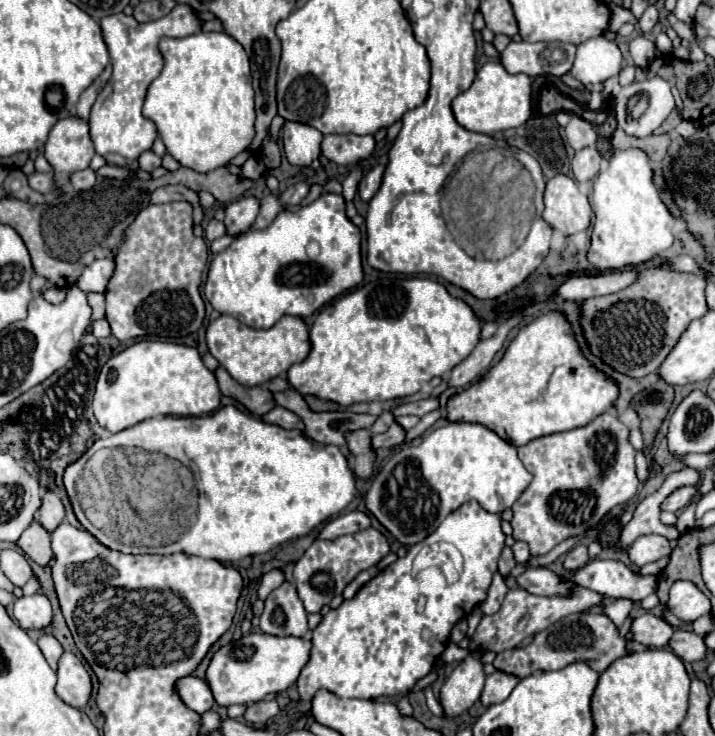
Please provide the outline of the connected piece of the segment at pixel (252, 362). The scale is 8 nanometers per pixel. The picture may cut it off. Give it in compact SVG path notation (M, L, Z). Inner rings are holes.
M220 315L206 329L206 343L220 365L242 385L262 385L288 371L290 365L306 359L310 351L308 327L300 317L284 315L270 329L252 329L232 315Z

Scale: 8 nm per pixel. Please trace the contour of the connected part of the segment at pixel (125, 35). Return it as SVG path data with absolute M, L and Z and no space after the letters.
M176 5L168 15L156 21L148 23L136 23L134 17L128 17L124 13L108 15L100 21L102 35L108 45L110 61L112 61L112 77L98 95L92 113L90 113L90 135L96 147L96 153L100 153L108 163L126 167L130 161L138 159L142 151L148 151L158 137L156 125L142 115L142 103L146 97L148 85L160 75L164 67L164 55L158 49L158 43L162 37L188 37L202 31L202 21L188 5Z

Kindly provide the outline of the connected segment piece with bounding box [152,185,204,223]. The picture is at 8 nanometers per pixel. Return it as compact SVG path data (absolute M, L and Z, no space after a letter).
M166 185L166 187L158 187L152 193L152 203L170 203L170 201L188 201L194 207L194 221L200 223L202 221L202 205L200 205L200 197L196 191L184 187L184 185Z

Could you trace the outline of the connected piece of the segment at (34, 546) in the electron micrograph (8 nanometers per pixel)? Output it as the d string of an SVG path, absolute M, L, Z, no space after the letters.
M32 521L32 527L28 527L24 535L20 535L16 547L20 547L38 565L46 565L52 559L50 533L44 531L44 527L40 527L38 521Z

